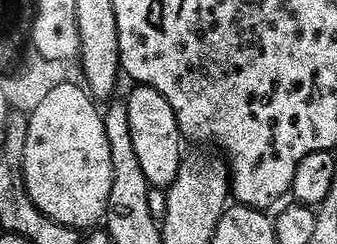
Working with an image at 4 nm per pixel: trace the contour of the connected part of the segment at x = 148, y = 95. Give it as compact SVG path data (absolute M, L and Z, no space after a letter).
M134 85L127 99L127 115L132 143L139 165L143 168L143 176L147 176L152 189L168 191L179 176L183 161L183 139L179 120L175 120L175 108L171 108L171 104L167 104L167 100L163 100L155 88Z

